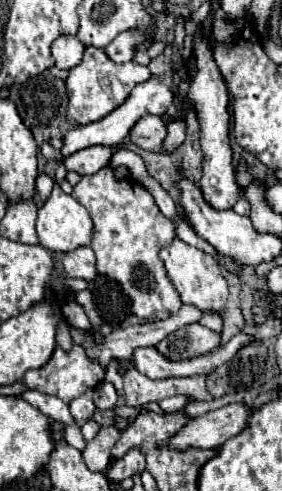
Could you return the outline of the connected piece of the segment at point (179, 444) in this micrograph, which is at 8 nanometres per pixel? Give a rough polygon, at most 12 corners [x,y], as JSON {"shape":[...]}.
{"shape":[[230,403],[190,421],[168,447],[214,449],[248,427],[254,407]]}

